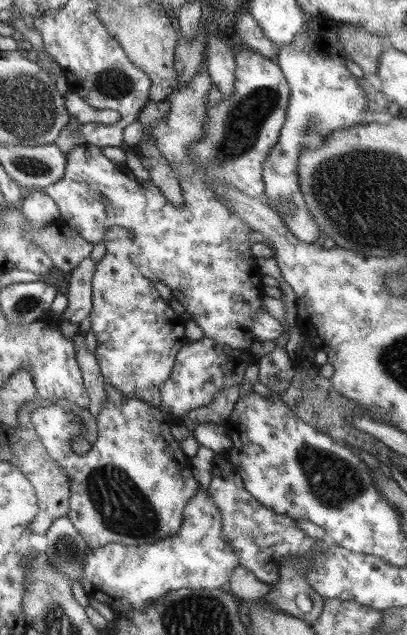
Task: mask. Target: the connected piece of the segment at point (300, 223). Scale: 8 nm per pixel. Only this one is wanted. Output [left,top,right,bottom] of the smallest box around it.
[262,17,368,243]

